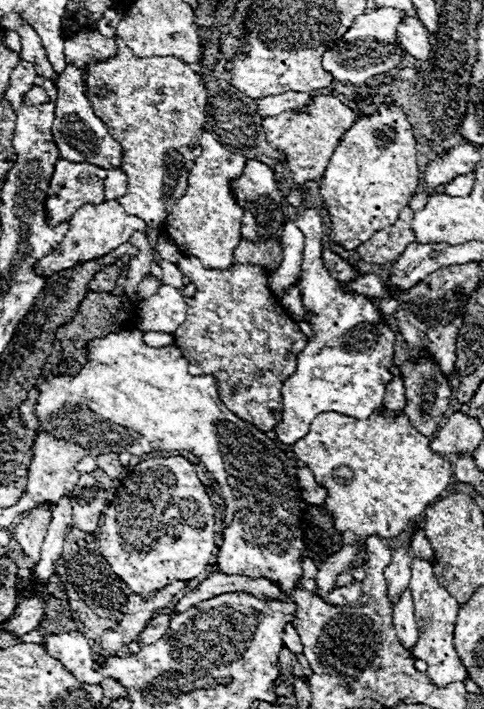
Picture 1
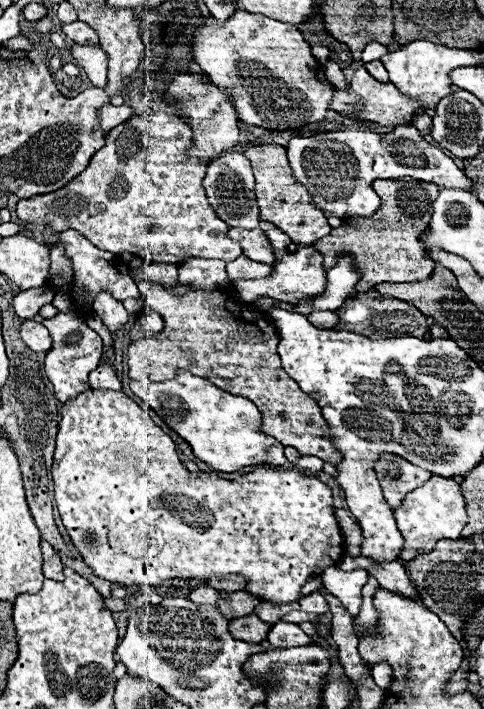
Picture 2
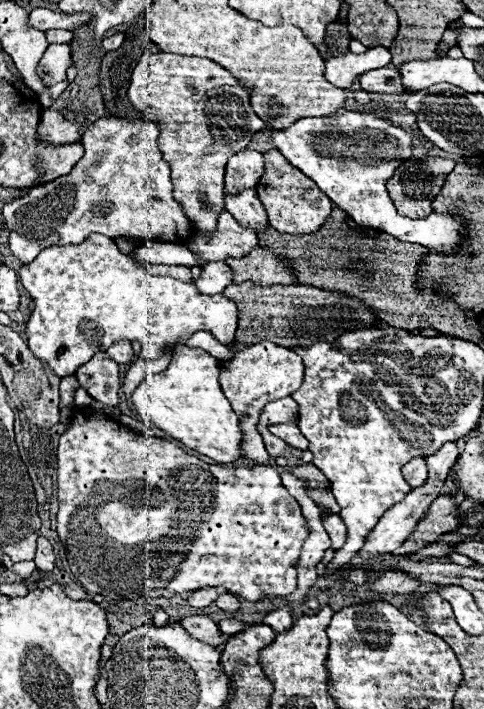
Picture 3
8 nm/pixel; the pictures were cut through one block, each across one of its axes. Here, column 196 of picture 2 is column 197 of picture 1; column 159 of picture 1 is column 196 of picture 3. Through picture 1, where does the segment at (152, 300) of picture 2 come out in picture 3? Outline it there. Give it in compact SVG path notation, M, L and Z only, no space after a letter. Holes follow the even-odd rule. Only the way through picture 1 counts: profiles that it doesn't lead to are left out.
M226 210L218 216L218 228L210 234L210 238L212 240L196 238L196 242L190 246L190 250L196 252L196 256L206 262L246 256L258 244L256 232L244 228Z

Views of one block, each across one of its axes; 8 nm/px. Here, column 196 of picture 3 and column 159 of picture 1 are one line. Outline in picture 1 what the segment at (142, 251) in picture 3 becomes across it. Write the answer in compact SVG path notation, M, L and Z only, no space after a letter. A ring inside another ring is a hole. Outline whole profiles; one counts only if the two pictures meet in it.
M158 260L158 266L162 268L162 284L168 284L168 286L176 286L176 288L182 288L184 282L182 282L182 272L178 270L176 264L166 264L164 260Z

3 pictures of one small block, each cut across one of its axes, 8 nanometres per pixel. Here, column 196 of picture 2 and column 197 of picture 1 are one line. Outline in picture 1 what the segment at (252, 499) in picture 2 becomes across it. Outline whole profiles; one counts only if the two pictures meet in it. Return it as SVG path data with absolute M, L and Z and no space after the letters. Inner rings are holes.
M182 456L172 458L150 458L134 466L134 470L120 480L128 494L136 496L114 496L104 514L100 526L100 554L112 566L114 574L126 582L126 586L136 594L152 594L174 580L202 580L206 568L216 564L218 546L214 544L214 504L204 484L196 476L196 468Z

